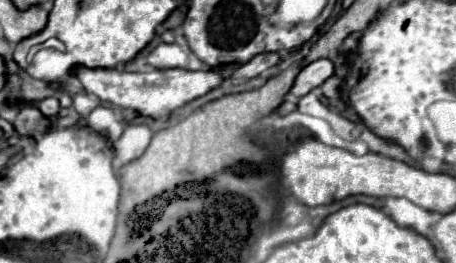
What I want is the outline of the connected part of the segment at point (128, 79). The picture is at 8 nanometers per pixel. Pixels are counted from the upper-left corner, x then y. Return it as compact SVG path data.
M77 66L71 72L83 86L83 90L87 94L97 96L103 102L115 104L119 108L129 108L139 112L145 118L161 118L161 116L169 116L175 108L189 104L201 96L205 96L207 92L211 92L213 88L221 86L221 82L225 80L225 74L219 70L207 70L207 72L189 72L189 70L153 70L153 72L143 72L143 74L127 74L127 72L117 72L117 70L91 70L85 66Z

